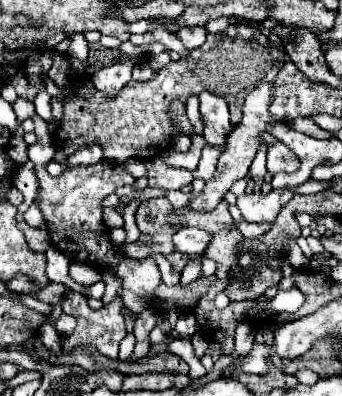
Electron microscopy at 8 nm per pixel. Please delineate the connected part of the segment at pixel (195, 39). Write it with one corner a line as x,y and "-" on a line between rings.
186,27
186,29
180,29
178,33
176,33
176,37
182,41
182,45
186,47
186,49
196,49
196,47
200,47
204,41
206,41
206,29
204,27

